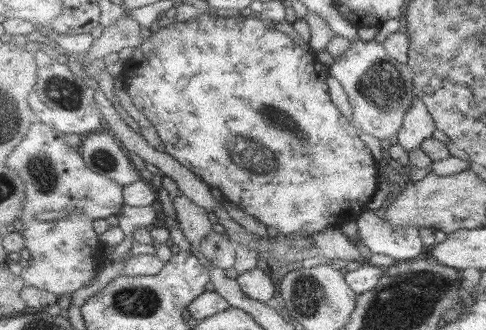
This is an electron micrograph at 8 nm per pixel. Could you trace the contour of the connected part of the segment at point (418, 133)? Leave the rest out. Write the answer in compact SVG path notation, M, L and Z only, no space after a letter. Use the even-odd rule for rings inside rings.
M416 95L414 106L406 112L404 126L398 133L398 144L408 154L420 149L426 139L431 138L437 130L433 115L424 103L424 100Z

